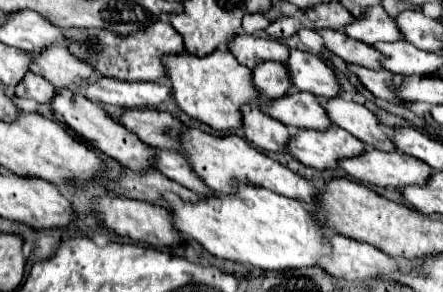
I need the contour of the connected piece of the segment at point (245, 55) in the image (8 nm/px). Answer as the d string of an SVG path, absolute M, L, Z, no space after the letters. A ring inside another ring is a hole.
M239 33L233 41L229 51L237 57L241 65L255 67L261 61L287 61L289 47L277 39L261 39L247 33Z

